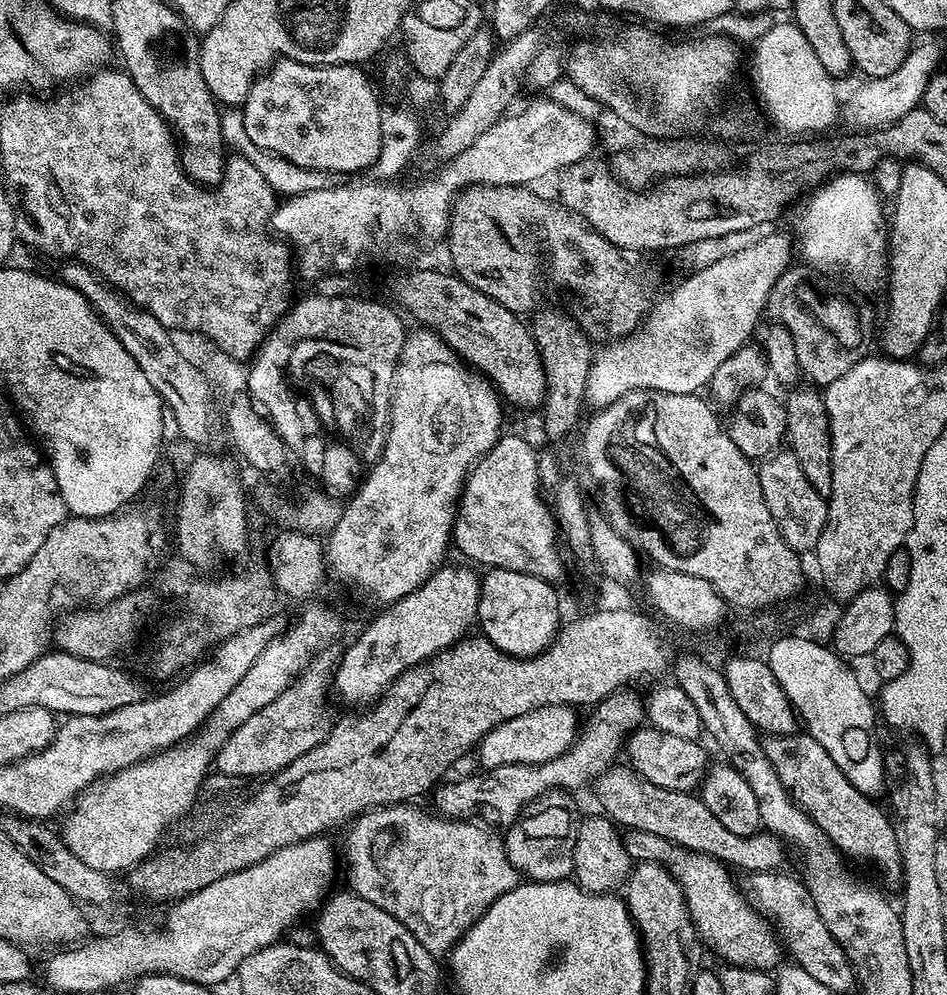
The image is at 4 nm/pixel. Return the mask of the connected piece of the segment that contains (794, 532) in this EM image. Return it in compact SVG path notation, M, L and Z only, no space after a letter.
M780 450L767 457L759 465L758 471L766 510L770 510L782 538L796 553L811 553L815 549L818 538L822 538L822 530L826 526L827 499L818 494L810 486L810 482L806 482L806 474L802 474L802 466L798 466L798 458L794 458L791 450Z

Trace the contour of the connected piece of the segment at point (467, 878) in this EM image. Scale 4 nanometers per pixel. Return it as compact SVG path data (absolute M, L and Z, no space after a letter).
M405 802L361 812L347 825L342 864L344 860L348 867L347 887L355 895L366 898L366 902L374 902L374 906L398 918L426 950L440 958L443 952L444 955L451 953L454 945L476 925L489 906L521 883L522 876L507 857L505 841L495 831L476 822L450 820L431 811L423 812L416 806Z

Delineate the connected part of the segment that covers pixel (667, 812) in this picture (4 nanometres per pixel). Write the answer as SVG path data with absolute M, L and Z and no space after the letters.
M613 766L598 777L594 785L599 811L621 829L646 830L646 834L658 834L671 844L685 848L687 852L706 854L720 860L729 869L741 868L744 874L753 872L775 872L783 869L785 845L771 834L757 834L748 837L726 830L722 823L708 809L699 795L678 790L662 790L646 782L631 767Z

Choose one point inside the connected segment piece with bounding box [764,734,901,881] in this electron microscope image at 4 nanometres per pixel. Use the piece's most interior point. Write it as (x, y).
(856, 827)

